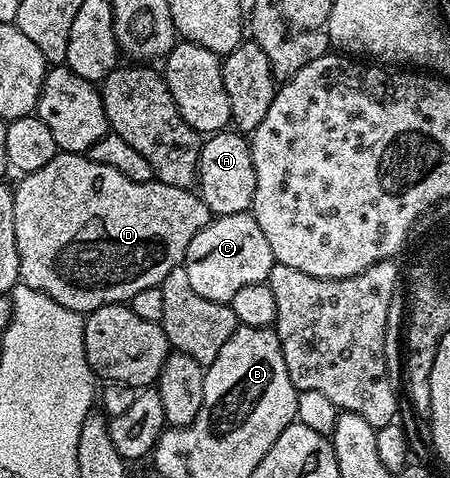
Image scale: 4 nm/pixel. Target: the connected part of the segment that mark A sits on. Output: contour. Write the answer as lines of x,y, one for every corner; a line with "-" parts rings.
235,129
208,134
203,139
203,148
199,150
197,194
205,201
212,216
241,215
250,212
256,189
257,173
253,169
250,142

